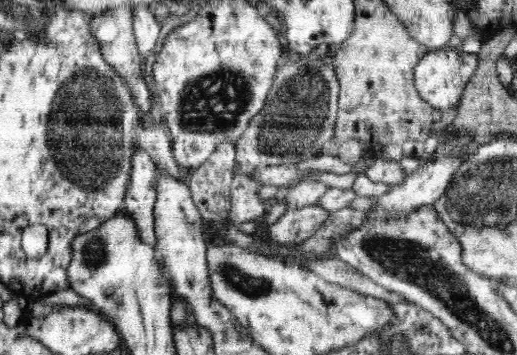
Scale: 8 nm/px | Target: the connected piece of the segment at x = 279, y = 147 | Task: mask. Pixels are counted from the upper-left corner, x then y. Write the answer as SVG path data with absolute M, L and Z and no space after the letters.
M301 55L296 61L290 59L280 63L272 87L268 91L264 109L250 119L248 129L240 135L236 143L237 167L250 172L260 167L297 164L318 155L324 143L331 140L335 133L338 93L340 93L340 82L336 78L333 64L324 64L318 59L308 59L306 55Z

